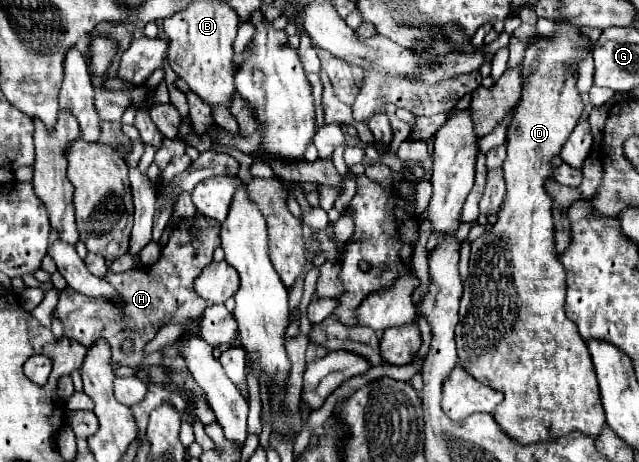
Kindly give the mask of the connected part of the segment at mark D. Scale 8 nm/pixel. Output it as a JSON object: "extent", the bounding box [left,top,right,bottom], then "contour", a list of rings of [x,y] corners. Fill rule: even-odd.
{"extent":[455,22,605,444],"contour":[[[559,22],[557,32],[551,34],[551,38],[541,36],[535,46],[525,50],[523,96],[509,126],[507,158],[503,162],[507,196],[499,210],[497,224],[489,226],[483,236],[471,242],[471,272],[463,284],[459,324],[455,330],[459,364],[481,384],[489,384],[489,388],[497,388],[505,394],[503,402],[493,410],[493,418],[501,430],[519,444],[549,442],[573,432],[581,432],[583,436],[599,436],[605,426],[605,412],[601,408],[597,378],[593,372],[593,362],[589,360],[587,344],[563,310],[565,270],[553,248],[553,200],[543,190],[543,182],[553,172],[549,160],[561,152],[583,112],[575,78],[577,64],[585,52],[591,52],[591,42],[581,38],[579,28]]]}

